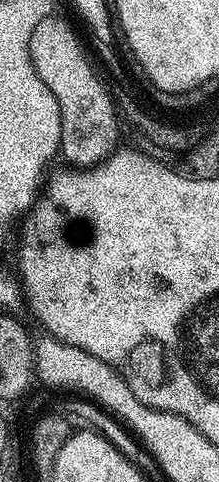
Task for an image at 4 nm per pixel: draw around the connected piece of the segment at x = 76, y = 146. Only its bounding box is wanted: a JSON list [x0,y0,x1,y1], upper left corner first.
[29,16,119,168]

